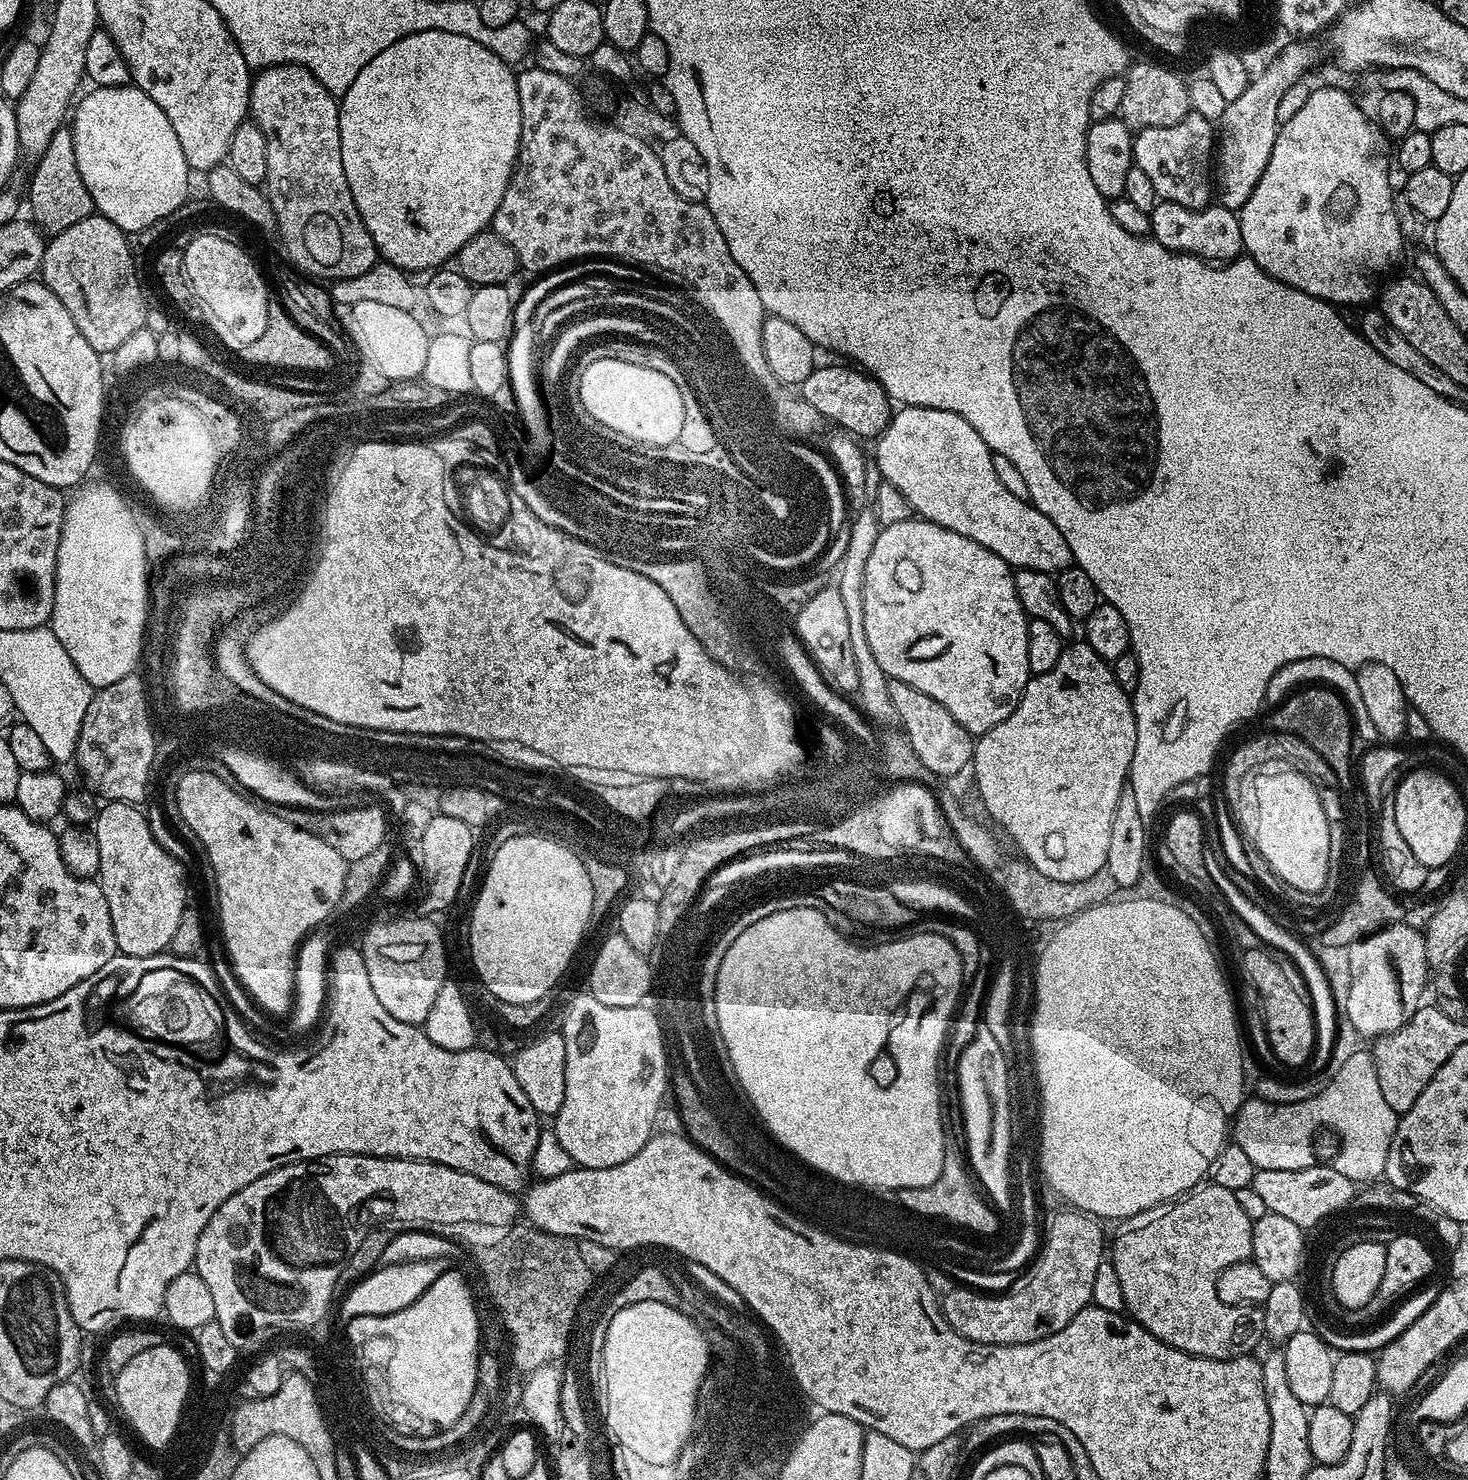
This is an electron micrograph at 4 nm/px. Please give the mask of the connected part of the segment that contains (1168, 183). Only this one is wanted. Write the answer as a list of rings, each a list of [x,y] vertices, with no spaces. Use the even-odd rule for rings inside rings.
[[[1189,114],[1174,126],[1142,128],[1132,141],[1132,159],[1135,167],[1150,177],[1157,197],[1187,208],[1206,208],[1214,200],[1214,124],[1204,116]]]

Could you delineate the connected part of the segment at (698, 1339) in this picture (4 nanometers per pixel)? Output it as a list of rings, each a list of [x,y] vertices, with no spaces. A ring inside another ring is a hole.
[[[638,1302],[618,1310],[618,1314],[613,1316],[606,1330],[605,1344],[610,1349],[610,1403],[613,1409],[606,1419],[607,1431],[617,1445],[622,1442],[631,1444],[649,1462],[659,1464],[668,1458],[678,1458],[686,1444],[684,1436],[693,1424],[692,1403],[698,1400],[700,1383],[708,1372],[709,1337],[690,1321],[684,1320],[683,1314],[668,1312],[662,1302]]]

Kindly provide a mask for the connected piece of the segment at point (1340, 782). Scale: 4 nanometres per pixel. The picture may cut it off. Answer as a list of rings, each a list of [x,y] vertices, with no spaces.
[[[1311,685],[1286,696],[1281,705],[1277,705],[1268,718],[1267,727],[1271,731],[1294,733],[1313,746],[1322,755],[1327,765],[1334,770],[1337,787],[1346,792],[1354,784],[1354,761],[1350,756],[1351,738],[1354,725],[1351,709],[1335,689],[1327,686]]]

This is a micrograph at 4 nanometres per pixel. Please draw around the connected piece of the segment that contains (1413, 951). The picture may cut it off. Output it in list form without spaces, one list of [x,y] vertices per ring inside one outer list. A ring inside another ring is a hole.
[[[1395,923],[1387,928],[1377,928],[1375,932],[1369,932],[1363,940],[1355,940],[1346,949],[1348,963],[1348,980],[1350,982],[1350,994],[1348,1004],[1344,1007],[1346,1019],[1353,1024],[1354,1030],[1363,1038],[1379,1038],[1406,1026],[1414,1013],[1422,1007],[1420,1000],[1424,996],[1424,983],[1428,980],[1430,969],[1426,958],[1426,942],[1423,931],[1412,929],[1405,923]]]

